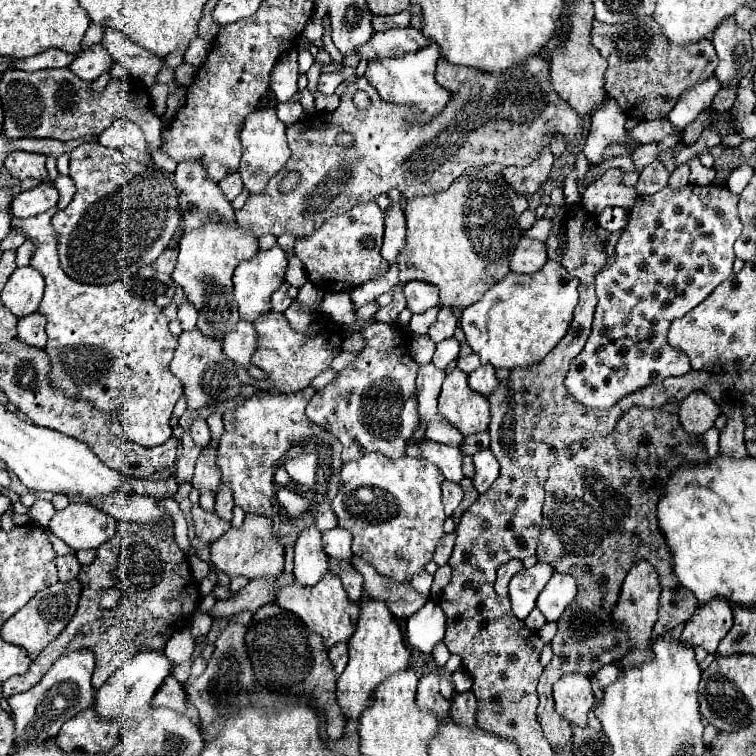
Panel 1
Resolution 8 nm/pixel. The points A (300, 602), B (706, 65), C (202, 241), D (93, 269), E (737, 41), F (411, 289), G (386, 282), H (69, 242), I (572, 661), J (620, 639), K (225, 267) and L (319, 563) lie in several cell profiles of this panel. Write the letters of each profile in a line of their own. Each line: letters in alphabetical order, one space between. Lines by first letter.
A
B
C K
D H
E
F
G
I J
L

